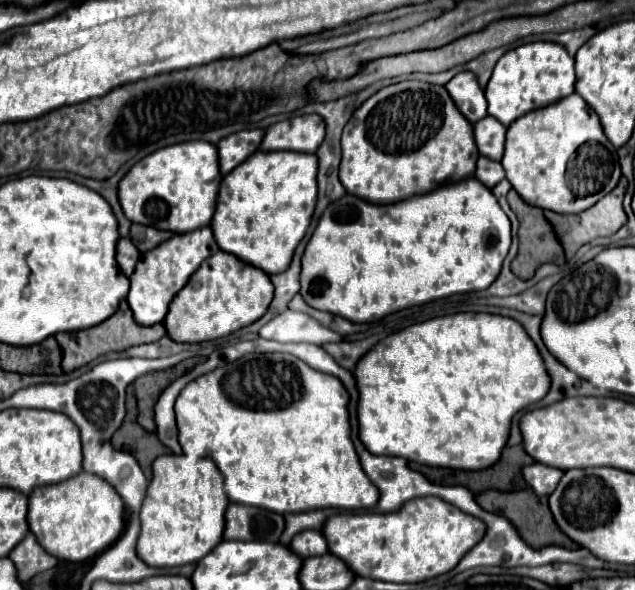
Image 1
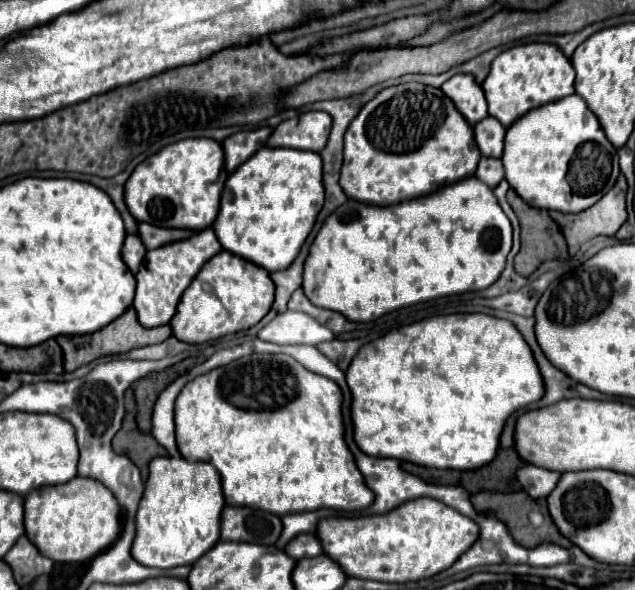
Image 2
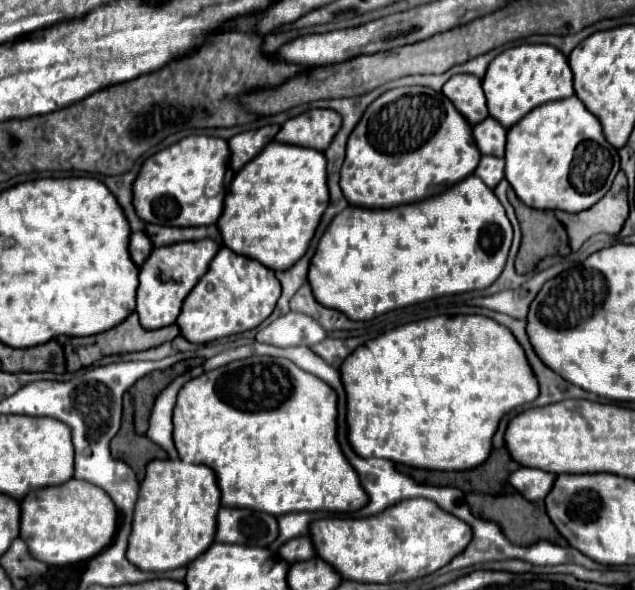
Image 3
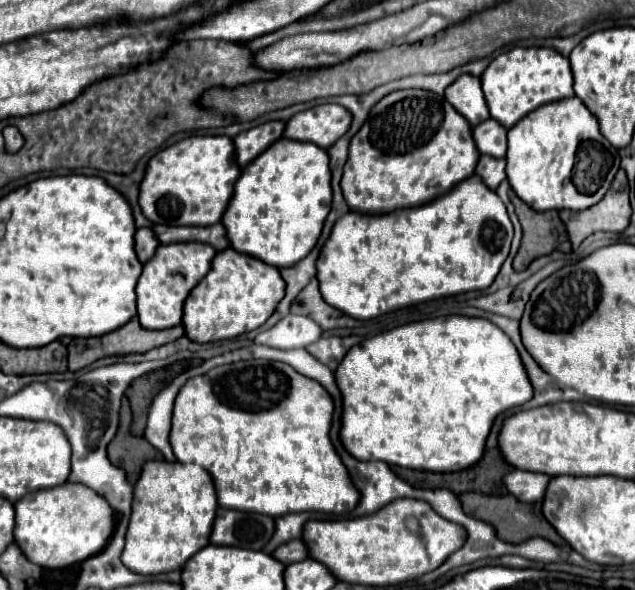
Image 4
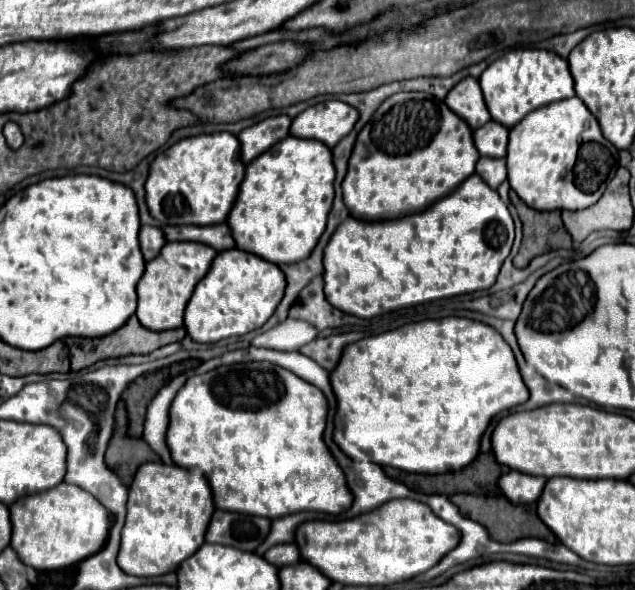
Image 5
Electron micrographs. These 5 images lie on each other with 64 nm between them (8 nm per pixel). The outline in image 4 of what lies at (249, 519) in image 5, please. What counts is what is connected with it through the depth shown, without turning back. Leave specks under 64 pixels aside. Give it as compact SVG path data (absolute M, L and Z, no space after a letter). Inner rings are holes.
M218 508L210 542L262 550L266 542L272 538L272 534L274 534L272 516Z

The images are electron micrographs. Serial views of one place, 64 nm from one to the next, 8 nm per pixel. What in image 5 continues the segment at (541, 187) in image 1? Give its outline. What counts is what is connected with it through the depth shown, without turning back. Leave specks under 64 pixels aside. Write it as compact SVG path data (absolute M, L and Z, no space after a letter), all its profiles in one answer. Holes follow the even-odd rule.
M580 98L530 112L510 130L508 182L534 210L584 210L600 200L618 168L618 150L602 136L598 120Z

